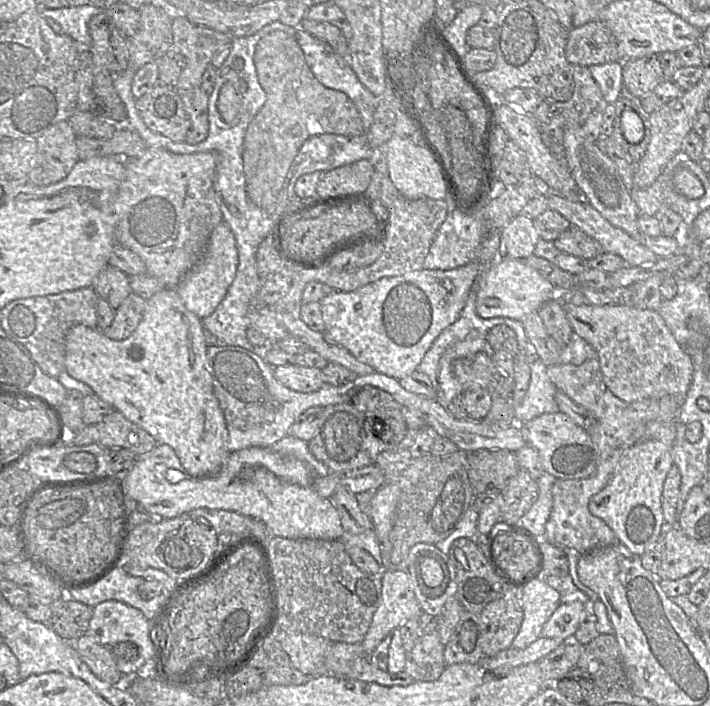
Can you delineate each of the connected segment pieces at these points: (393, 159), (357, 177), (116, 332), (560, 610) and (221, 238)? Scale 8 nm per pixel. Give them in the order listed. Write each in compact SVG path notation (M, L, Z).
M394 135L385 144L384 154L390 180L403 196L411 200L445 200L447 196L452 198L453 185L450 183L441 163L424 142L421 143L422 146L418 146L409 140Z
M362 159L345 166L324 171L316 186L318 197L339 197L366 194L375 172L373 161Z
M131 293L116 309L115 318L104 335L112 340L127 339L142 320L147 301L135 293Z
M579 601L560 604L544 623L541 637L554 638L562 642L573 640L584 609L584 604Z
M221 222L213 229L201 261L185 275L176 288L186 308L200 319L212 314L225 298L235 278L238 262L238 249L234 234L225 222Z

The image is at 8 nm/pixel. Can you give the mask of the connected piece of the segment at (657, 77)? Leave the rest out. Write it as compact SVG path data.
M660 55L624 60L622 65L624 87L635 97L645 96L665 80Z

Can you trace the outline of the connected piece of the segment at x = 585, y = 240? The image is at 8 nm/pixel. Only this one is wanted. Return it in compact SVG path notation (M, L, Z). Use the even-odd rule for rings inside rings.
M570 227L564 231L558 239L553 241L553 244L561 253L585 260L594 259L605 252L597 241L576 227Z

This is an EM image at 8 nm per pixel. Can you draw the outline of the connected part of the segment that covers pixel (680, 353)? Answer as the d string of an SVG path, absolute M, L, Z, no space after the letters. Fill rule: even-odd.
M587 303L564 310L573 333L596 351L603 380L616 397L628 403L665 395L685 400L692 383L692 359L656 311Z

